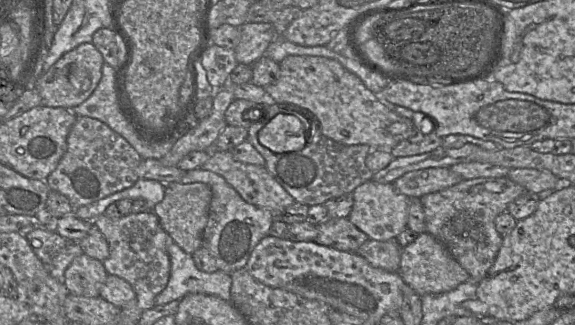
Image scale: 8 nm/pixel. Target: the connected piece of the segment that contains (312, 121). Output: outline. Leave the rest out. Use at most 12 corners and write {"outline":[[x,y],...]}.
{"outline":[[267,99],[247,140],[272,177],[307,205],[371,180],[368,145],[323,135],[308,115],[303,149],[277,154],[258,131],[289,105]]}

